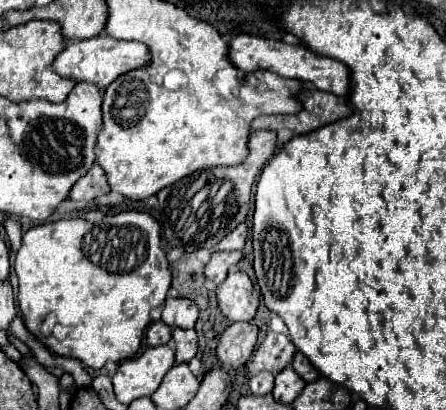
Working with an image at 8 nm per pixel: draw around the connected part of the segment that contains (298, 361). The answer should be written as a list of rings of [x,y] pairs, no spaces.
[[[300,351],[294,355],[292,367],[294,367],[294,371],[296,371],[306,383],[312,383],[316,377],[320,377],[320,373],[310,365],[310,361],[308,361]]]

